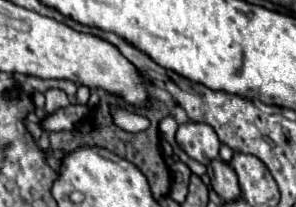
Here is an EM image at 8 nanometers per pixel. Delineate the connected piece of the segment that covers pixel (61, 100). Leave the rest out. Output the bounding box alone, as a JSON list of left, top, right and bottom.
[44,89,70,113]

